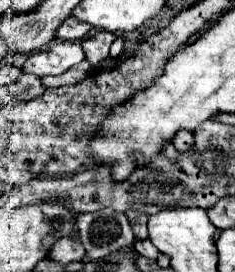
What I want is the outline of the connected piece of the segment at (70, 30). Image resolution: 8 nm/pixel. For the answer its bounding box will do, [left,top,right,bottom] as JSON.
[55,17,91,41]

